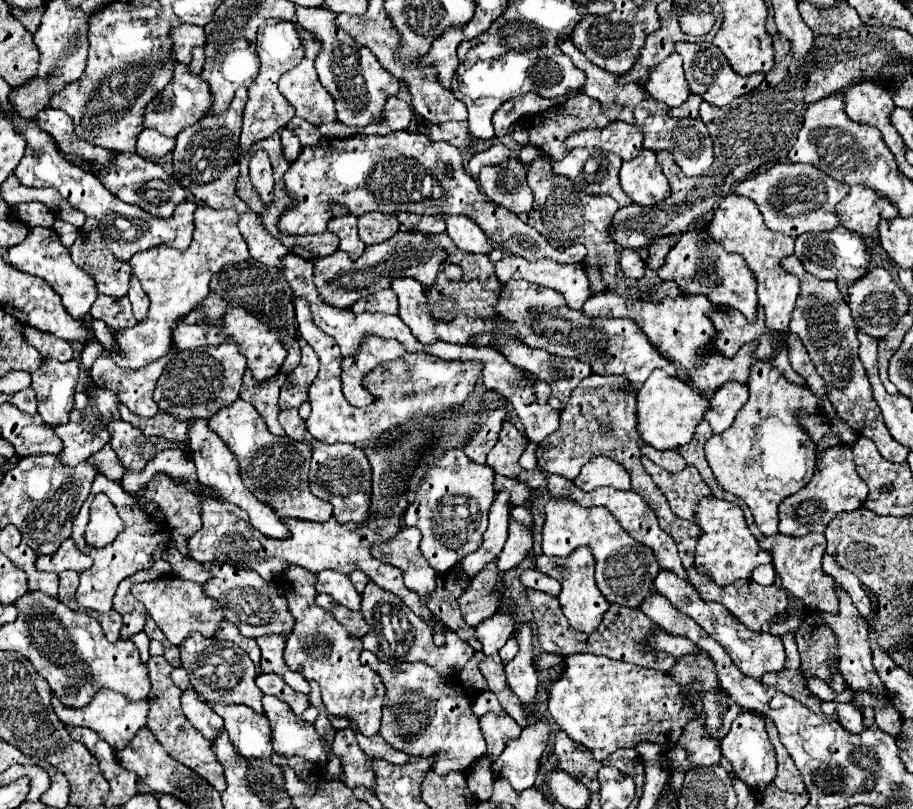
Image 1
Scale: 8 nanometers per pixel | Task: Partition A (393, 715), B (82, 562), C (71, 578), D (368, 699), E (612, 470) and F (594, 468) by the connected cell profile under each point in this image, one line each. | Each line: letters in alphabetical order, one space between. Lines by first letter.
A
B
C
D
E F

